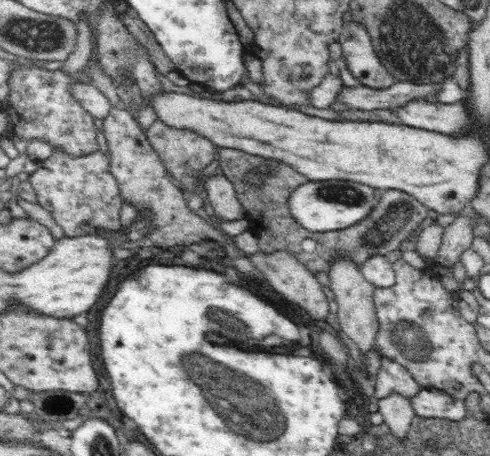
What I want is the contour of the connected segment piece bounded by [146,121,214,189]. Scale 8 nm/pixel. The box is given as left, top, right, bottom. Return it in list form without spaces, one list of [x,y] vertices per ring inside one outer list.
[[[164,121],[154,122],[150,128],[147,128],[146,136],[158,153],[168,174],[180,180],[184,189],[195,188],[194,180],[199,182],[202,178],[202,176],[196,176],[196,172],[213,160],[213,142],[200,136],[200,133],[196,131],[172,128],[172,125],[164,124]]]

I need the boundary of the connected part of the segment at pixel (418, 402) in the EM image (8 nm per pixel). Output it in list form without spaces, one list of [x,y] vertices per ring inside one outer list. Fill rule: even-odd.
[[[423,389],[410,398],[417,415],[458,422],[466,416],[464,399],[454,395]]]

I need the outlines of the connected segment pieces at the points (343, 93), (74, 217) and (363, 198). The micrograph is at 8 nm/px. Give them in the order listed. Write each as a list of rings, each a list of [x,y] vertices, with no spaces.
[[[397,81],[396,84],[388,88],[372,88],[364,84],[356,86],[342,85],[337,92],[335,102],[345,104],[354,110],[374,110],[376,108],[386,108],[391,110],[392,107],[399,107],[414,97],[425,97],[430,92],[438,94],[439,83],[427,85],[417,85]]]
[[[53,150],[47,160],[38,162],[29,182],[34,186],[39,204],[62,226],[66,237],[76,237],[78,228],[86,222],[99,230],[116,231],[121,228],[120,209],[124,198],[119,182],[110,173],[110,158],[102,151],[98,150],[88,157],[72,158],[61,150]]]
[[[349,180],[308,181],[289,195],[288,208],[292,218],[310,233],[326,234],[345,230],[366,218],[377,205],[374,189]]]

